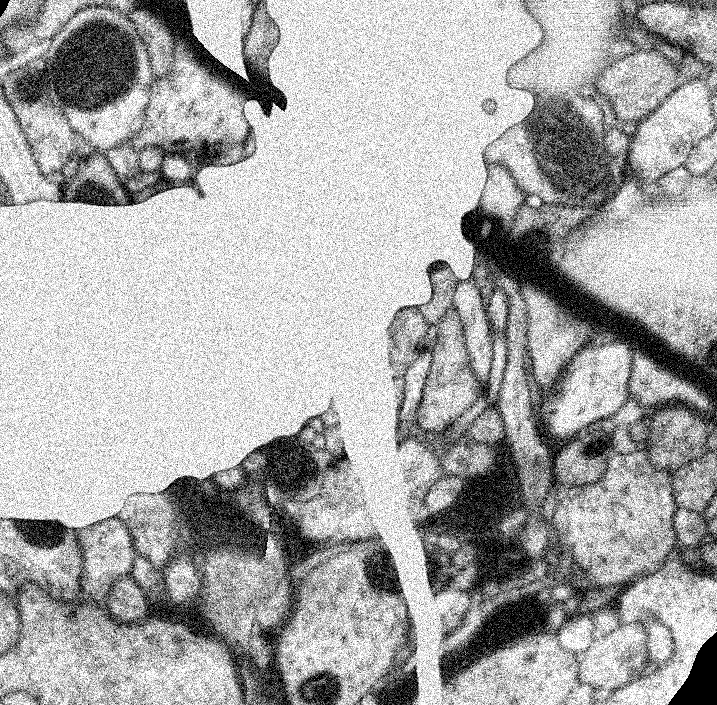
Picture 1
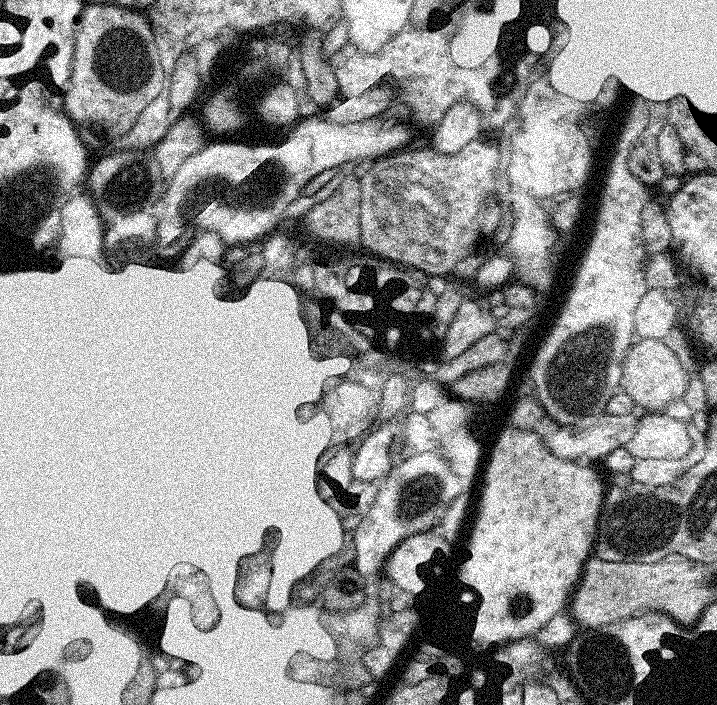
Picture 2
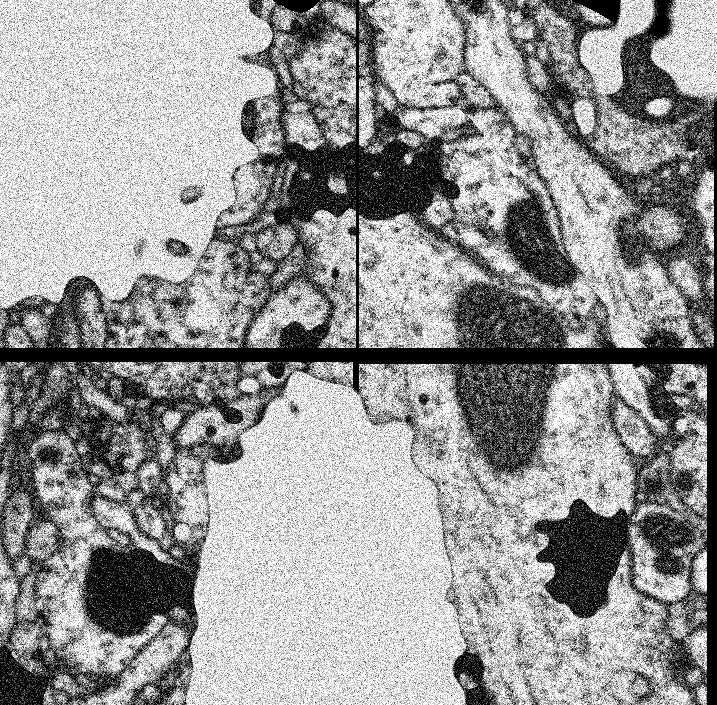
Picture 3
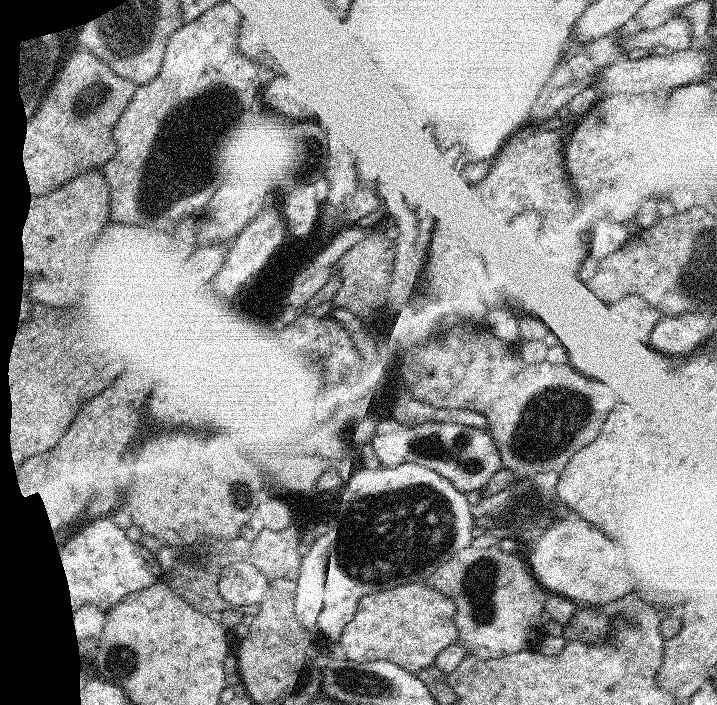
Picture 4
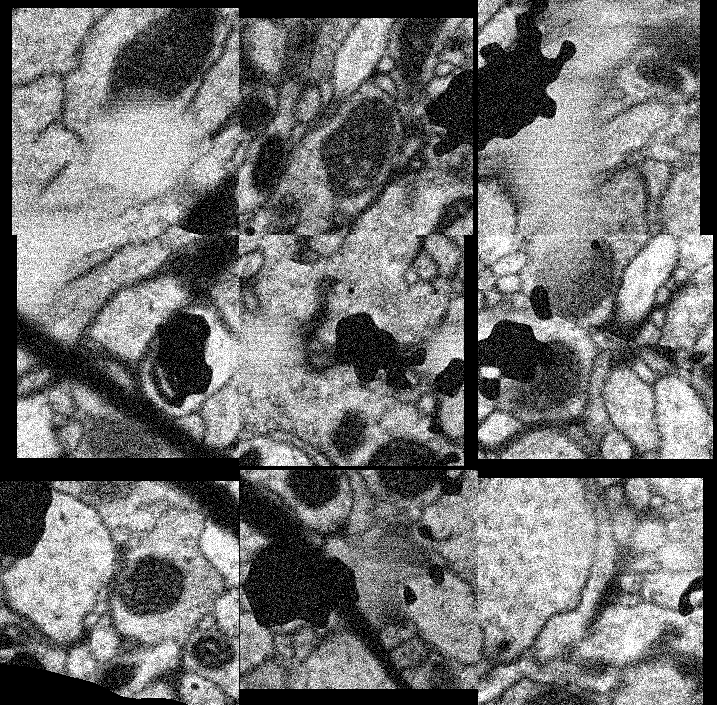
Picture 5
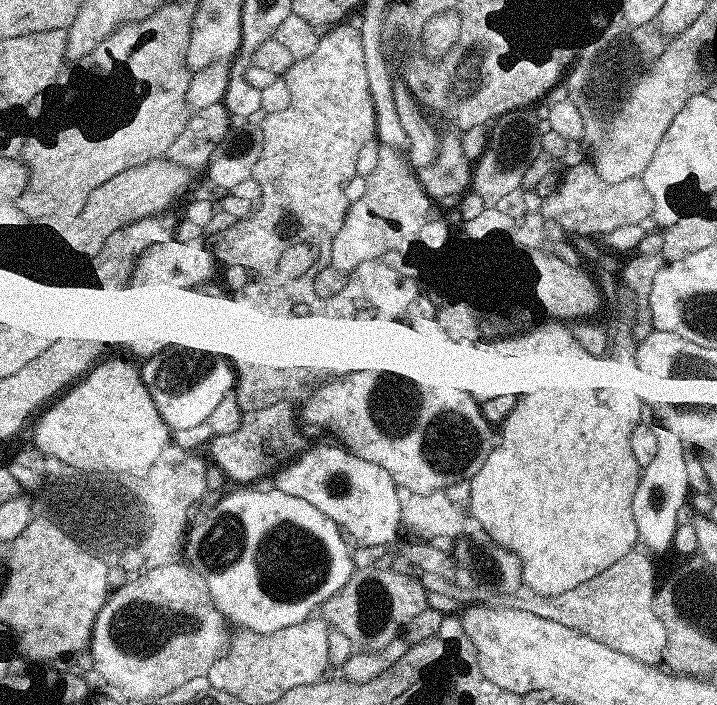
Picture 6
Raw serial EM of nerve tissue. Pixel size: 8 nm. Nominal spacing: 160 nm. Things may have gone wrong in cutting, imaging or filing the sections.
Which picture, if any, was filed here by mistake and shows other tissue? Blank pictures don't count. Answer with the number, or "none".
3

